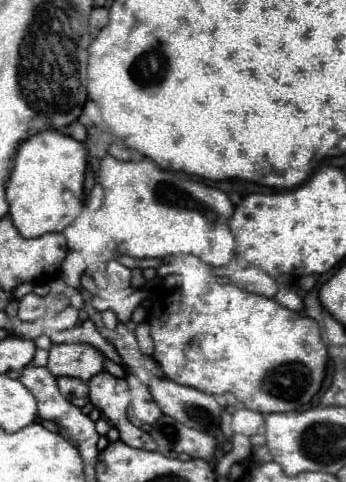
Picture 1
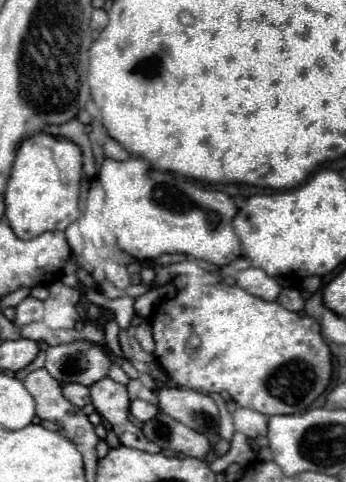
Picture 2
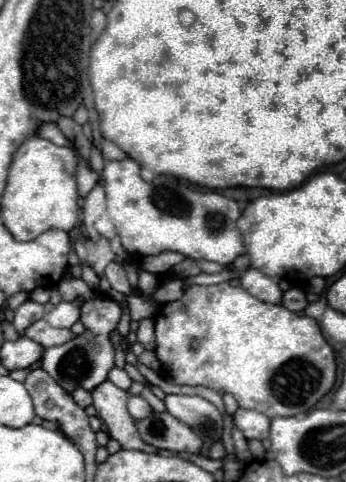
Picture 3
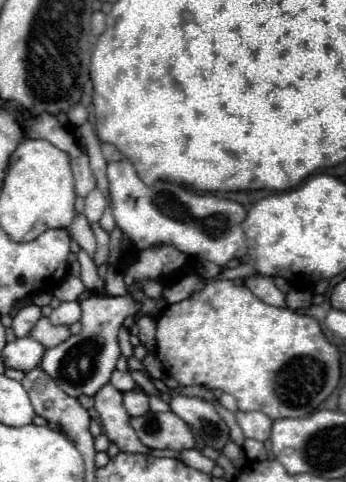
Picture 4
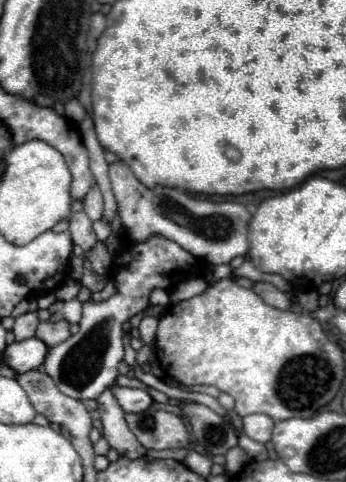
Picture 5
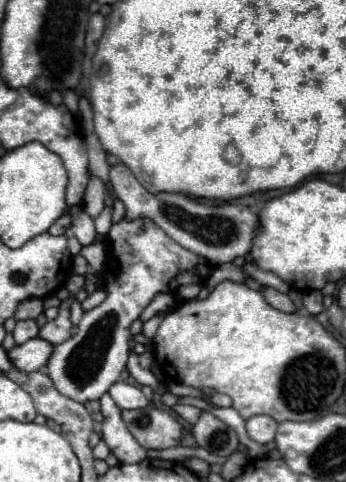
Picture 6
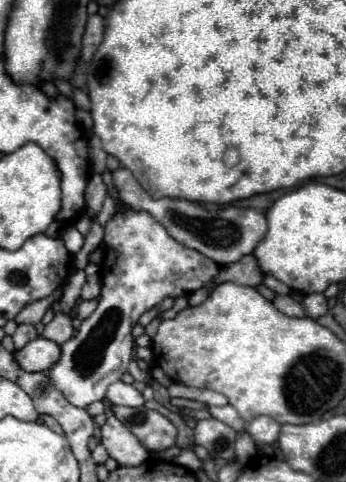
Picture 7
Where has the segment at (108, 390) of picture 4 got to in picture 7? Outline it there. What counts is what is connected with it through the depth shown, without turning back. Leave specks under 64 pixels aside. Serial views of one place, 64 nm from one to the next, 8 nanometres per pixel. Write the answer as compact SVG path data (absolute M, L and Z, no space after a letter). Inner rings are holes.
M106 414L108 420L102 426L102 446L118 462L118 466L140 466L148 458L148 450L128 432L128 428L116 420L114 414Z

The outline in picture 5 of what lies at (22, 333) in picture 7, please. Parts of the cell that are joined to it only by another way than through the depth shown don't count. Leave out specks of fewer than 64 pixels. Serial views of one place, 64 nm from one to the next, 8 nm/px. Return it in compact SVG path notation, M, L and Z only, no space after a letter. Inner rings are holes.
M28 312L28 314L22 314L16 318L14 322L14 336L16 340L26 340L26 338L32 338L34 332L36 332L36 326L38 326L38 314L36 312Z

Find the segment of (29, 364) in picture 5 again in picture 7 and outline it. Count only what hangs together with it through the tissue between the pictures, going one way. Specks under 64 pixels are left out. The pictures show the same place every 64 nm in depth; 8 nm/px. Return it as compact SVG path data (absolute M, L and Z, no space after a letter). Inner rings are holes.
M34 338L22 350L14 352L18 364L26 372L46 372L60 360L60 346L48 338Z

